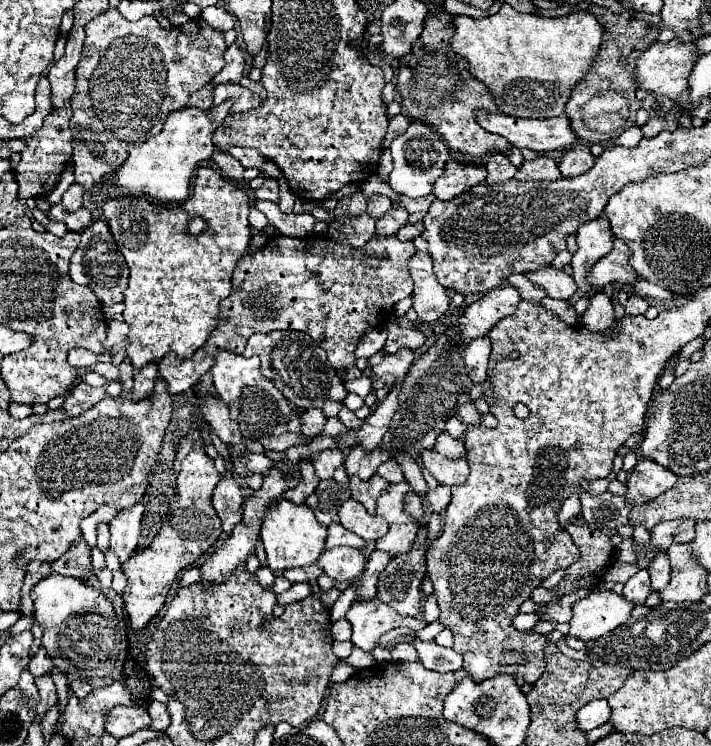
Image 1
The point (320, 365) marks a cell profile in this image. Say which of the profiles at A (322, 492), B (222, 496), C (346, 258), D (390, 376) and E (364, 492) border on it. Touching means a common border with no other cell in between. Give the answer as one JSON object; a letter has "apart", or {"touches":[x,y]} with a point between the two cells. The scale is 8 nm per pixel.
{"A":"apart","B":"apart","C":{"touches":[298,331]},"D":"apart","E":"apart"}

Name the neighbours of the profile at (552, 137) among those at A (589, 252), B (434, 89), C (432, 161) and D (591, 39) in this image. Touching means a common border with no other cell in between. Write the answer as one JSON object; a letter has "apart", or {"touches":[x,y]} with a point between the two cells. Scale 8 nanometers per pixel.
{"A":"apart","B":{"touches":[488,130]},"C":"apart","D":{"touches":[533,117]}}

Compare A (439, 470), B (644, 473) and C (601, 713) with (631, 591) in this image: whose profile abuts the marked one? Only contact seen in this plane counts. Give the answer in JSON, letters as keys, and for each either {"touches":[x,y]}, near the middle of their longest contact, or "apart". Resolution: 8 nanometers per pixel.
{"A":"apart","B":"apart","C":"apart"}

